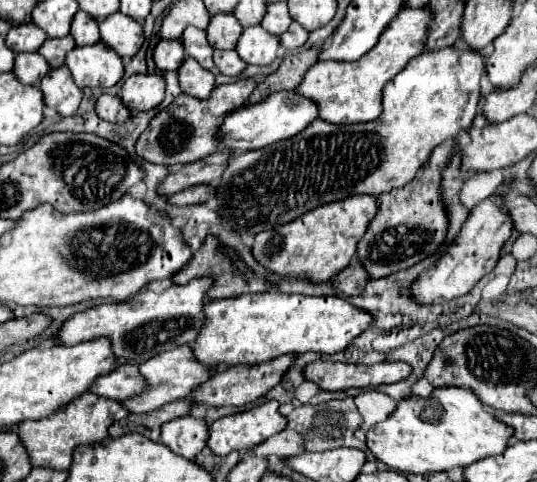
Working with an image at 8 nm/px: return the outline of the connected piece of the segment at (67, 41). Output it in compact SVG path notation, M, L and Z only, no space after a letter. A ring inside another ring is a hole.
M71 36L67 38L47 38L45 44L39 48L39 54L45 56L51 68L59 68L65 64L65 56L69 50L75 48L75 40Z

